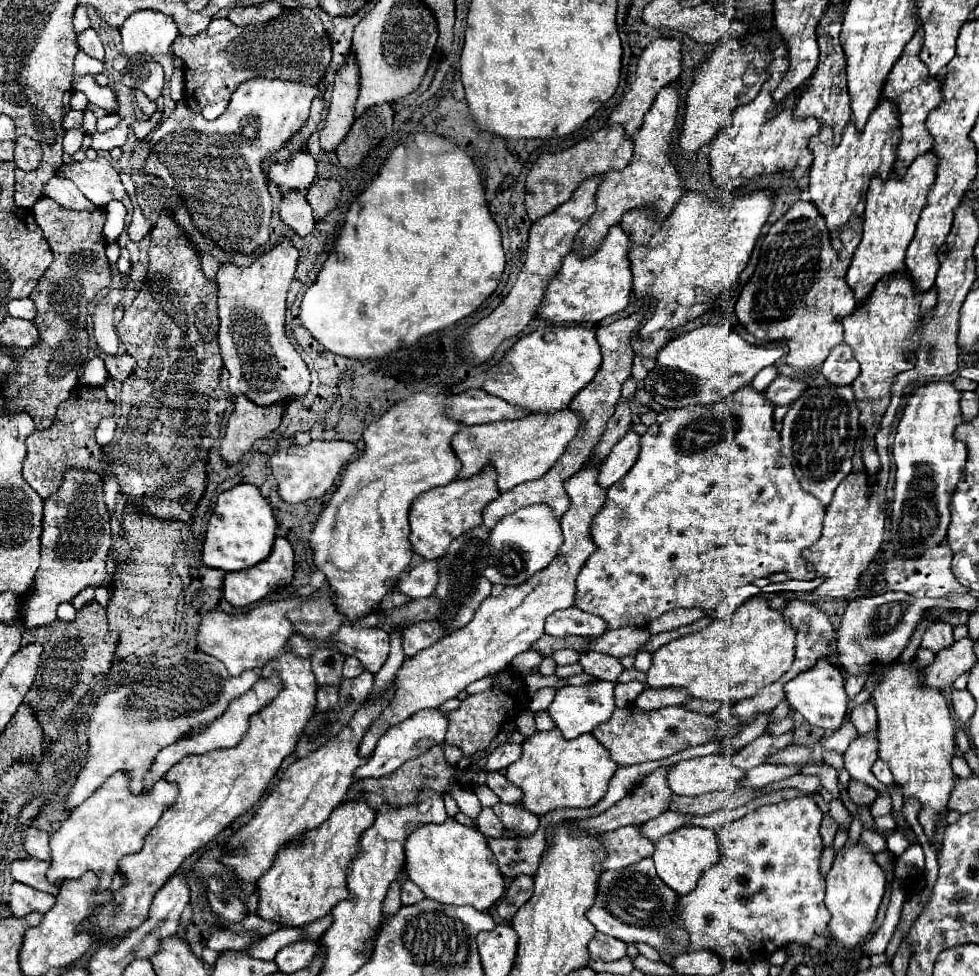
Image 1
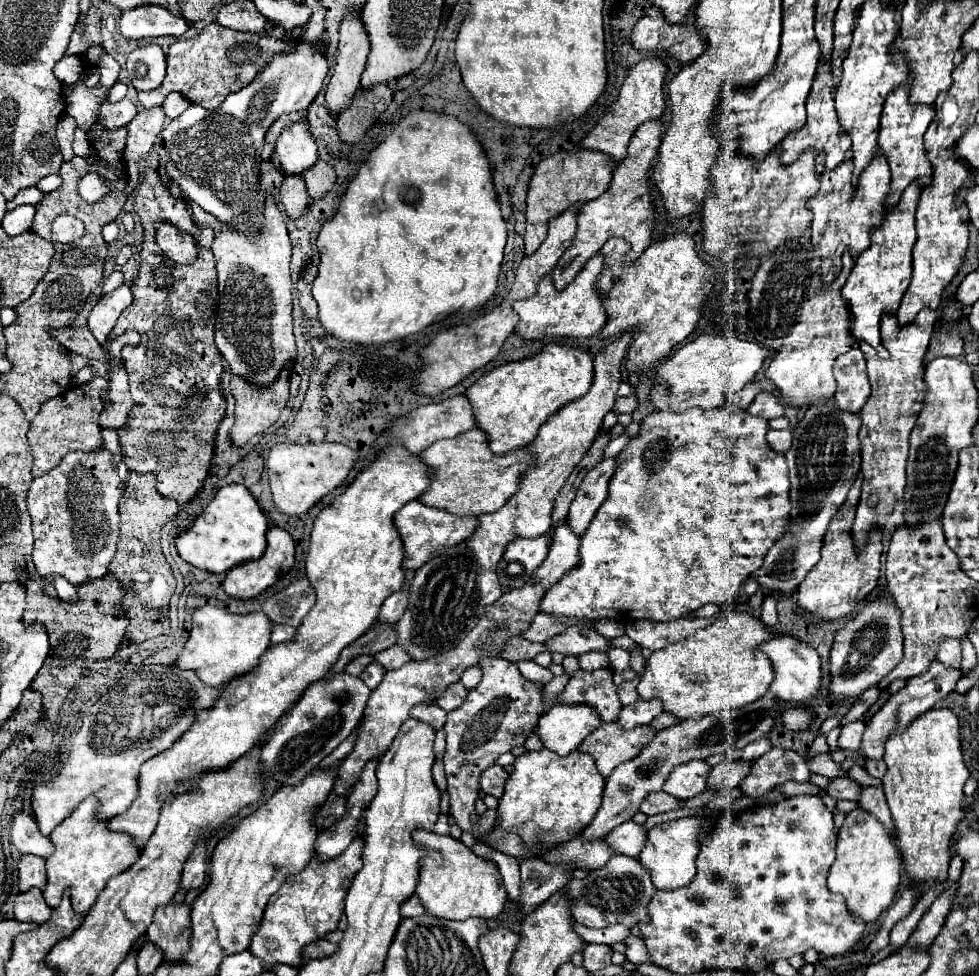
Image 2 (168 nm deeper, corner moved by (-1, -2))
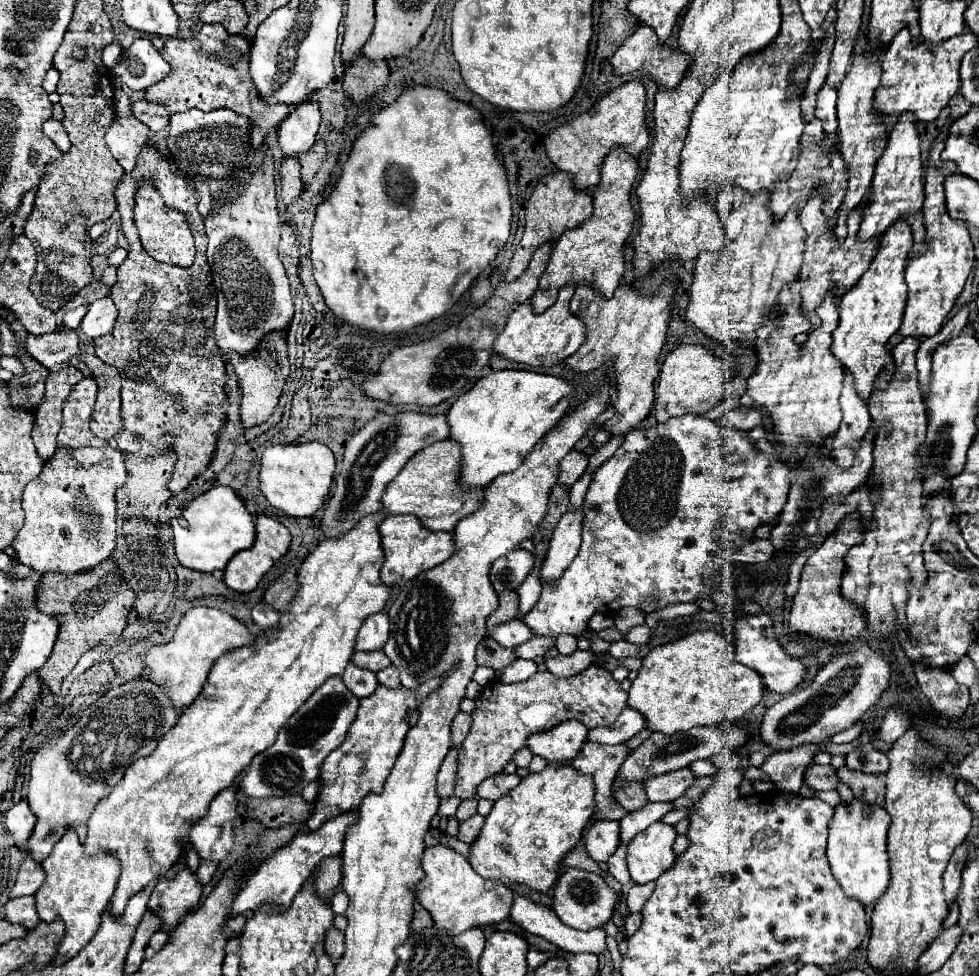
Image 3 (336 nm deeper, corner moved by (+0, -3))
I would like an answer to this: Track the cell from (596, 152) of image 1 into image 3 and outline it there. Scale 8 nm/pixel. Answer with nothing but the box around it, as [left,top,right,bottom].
[509,171,593,281]

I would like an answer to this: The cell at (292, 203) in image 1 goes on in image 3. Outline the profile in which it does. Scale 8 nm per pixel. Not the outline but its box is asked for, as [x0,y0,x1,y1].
[281,157,303,205]

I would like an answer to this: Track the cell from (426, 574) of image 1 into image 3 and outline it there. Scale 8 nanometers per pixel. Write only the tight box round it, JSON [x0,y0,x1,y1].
[355,611,389,651]

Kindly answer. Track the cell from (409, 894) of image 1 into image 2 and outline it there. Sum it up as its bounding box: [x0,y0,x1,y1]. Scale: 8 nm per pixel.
[402,896,426,918]

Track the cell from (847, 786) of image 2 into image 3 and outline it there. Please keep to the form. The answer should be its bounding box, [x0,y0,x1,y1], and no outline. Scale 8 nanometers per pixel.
[805,765,839,791]

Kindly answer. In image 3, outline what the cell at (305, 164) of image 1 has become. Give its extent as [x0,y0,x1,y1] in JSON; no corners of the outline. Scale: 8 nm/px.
[279,103,319,157]

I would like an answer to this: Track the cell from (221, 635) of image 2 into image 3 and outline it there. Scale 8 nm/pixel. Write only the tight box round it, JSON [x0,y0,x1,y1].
[143,607,257,707]

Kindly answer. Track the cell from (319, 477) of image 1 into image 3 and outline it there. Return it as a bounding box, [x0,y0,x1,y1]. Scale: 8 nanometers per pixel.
[261,443,335,517]

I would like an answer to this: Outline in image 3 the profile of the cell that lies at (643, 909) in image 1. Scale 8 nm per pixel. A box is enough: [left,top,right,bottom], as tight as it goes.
[553,869,619,931]

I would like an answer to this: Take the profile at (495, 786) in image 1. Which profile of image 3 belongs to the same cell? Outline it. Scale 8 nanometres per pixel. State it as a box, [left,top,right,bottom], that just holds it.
[477,773,521,801]

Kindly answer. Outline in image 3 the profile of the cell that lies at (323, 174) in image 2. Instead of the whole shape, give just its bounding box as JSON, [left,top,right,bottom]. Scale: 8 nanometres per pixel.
[297,141,327,185]

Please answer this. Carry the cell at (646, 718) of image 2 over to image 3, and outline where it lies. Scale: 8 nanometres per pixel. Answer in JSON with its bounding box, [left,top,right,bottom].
[589,707,647,745]

